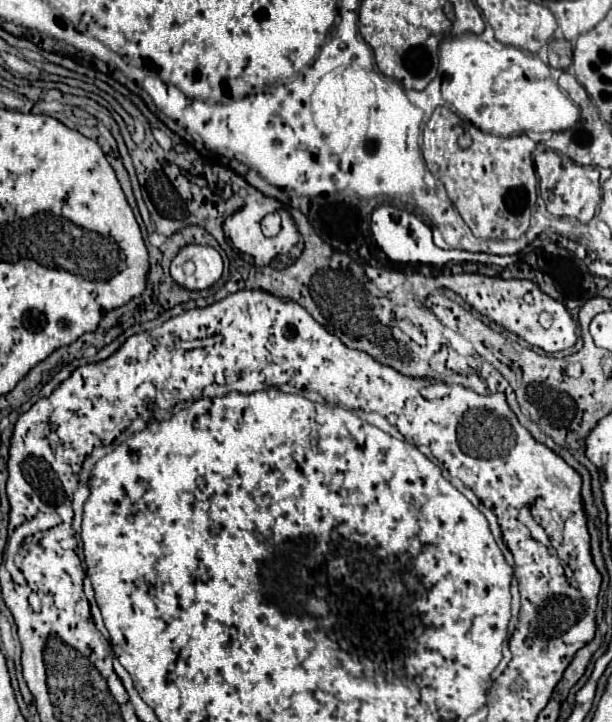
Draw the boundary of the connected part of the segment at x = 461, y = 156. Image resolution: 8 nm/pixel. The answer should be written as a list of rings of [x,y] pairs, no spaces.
[[[448,106],[434,110],[422,132],[422,154],[428,170],[444,182],[448,198],[476,238],[520,238],[530,224],[530,212],[526,210],[536,202],[538,180],[532,164],[532,150],[536,144],[526,134],[500,138],[472,126],[472,144],[468,148],[460,148],[458,136],[462,132],[464,122],[448,110]]]

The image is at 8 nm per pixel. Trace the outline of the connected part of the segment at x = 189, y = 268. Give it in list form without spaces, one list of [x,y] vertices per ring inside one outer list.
[[[188,244],[174,256],[170,274],[186,290],[204,290],[220,278],[222,258],[210,246]]]

